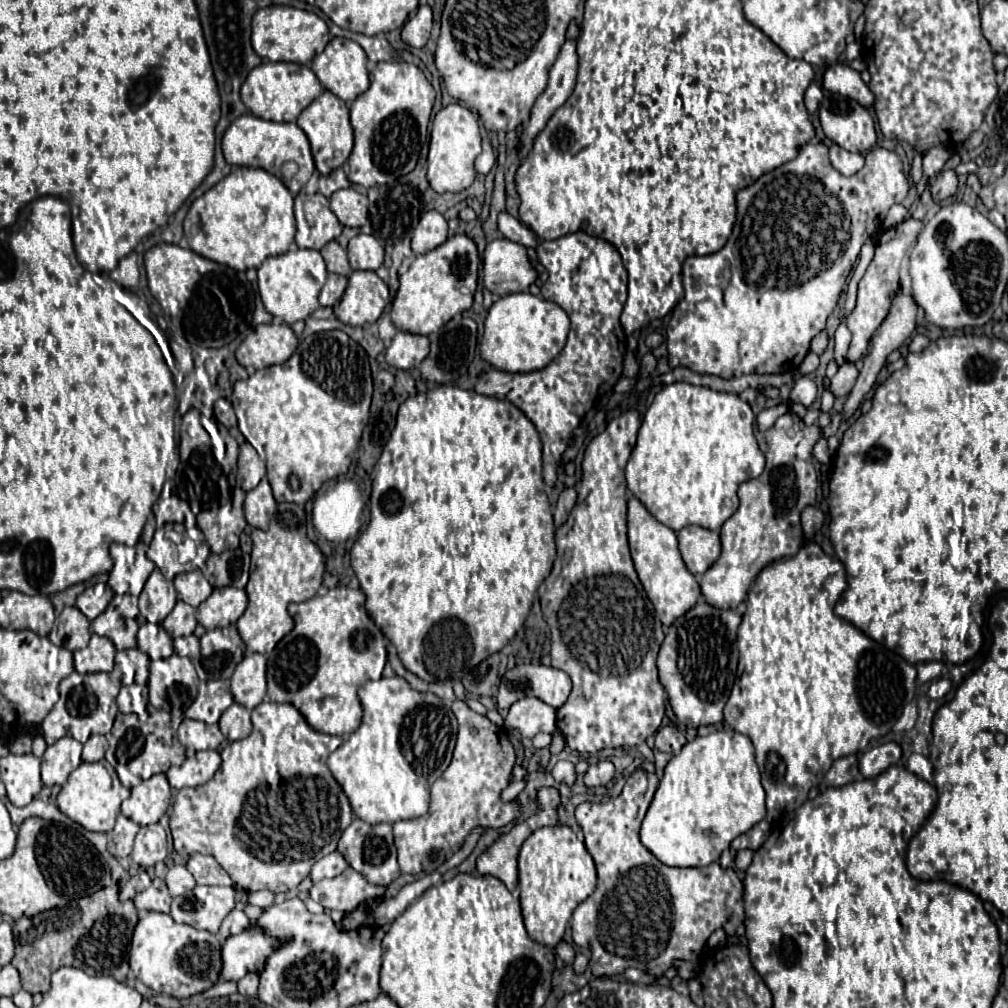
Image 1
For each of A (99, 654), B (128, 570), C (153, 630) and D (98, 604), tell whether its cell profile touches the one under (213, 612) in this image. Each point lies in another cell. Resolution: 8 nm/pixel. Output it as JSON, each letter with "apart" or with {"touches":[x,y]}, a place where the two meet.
{"A":"apart","B":"apart","C":"apart","D":"apart"}

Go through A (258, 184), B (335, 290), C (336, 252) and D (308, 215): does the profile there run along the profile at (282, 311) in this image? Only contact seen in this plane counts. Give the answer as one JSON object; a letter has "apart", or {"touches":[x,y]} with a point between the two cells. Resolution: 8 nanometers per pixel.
{"A":{"touches":[275,255]},"B":{"touches":[321,289]},"C":{"touches":[324,261]},"D":{"touches":[306,248]}}

